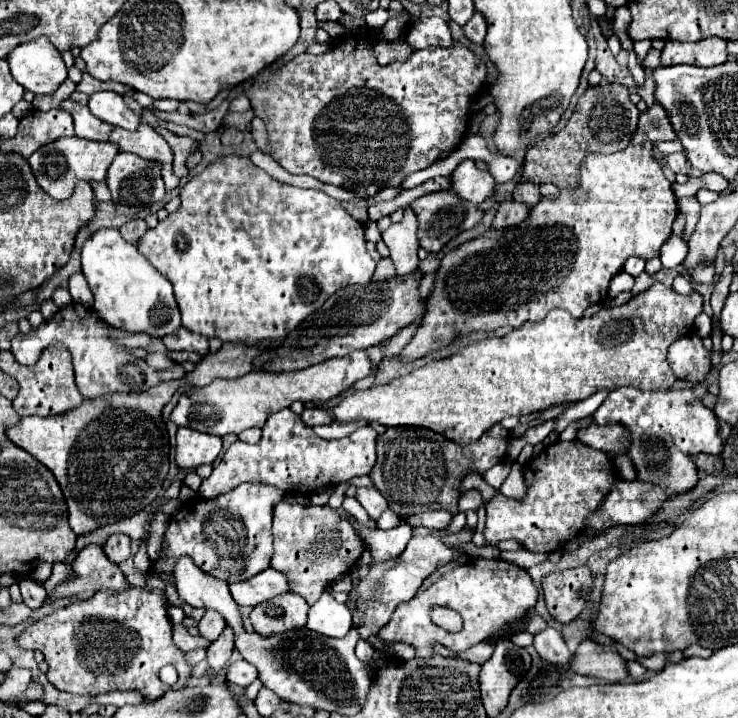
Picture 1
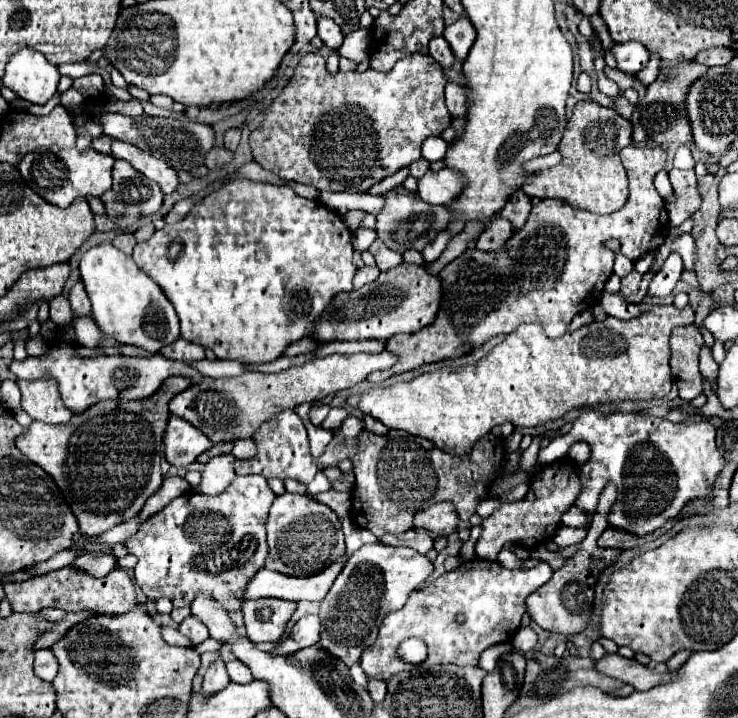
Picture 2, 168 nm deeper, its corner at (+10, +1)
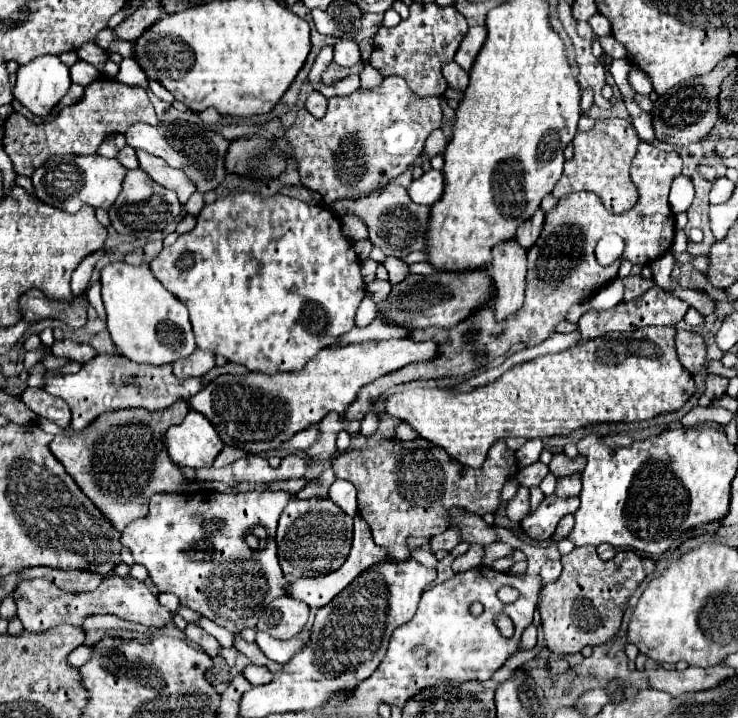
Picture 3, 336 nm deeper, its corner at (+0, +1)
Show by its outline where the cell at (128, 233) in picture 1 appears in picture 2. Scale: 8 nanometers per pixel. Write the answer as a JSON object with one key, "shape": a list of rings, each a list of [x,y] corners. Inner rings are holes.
{"shape":[[[118,233],[112,241],[118,249],[122,249],[126,255],[132,255],[132,249],[136,245],[136,237],[132,233]]]}

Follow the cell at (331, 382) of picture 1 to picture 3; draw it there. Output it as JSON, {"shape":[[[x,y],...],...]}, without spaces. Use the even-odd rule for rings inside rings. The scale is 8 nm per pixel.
{"shape":[[[410,337],[328,347],[328,349],[322,349],[314,359],[310,359],[302,371],[274,373],[274,375],[264,375],[264,373],[222,375],[222,377],[214,379],[210,385],[206,385],[206,389],[202,389],[198,395],[190,397],[188,403],[194,411],[202,413],[214,425],[214,429],[216,429],[216,433],[220,433],[220,439],[224,441],[224,445],[234,445],[248,453],[262,453],[262,451],[280,447],[280,443],[284,443],[298,431],[308,429],[310,425],[316,425],[330,411],[344,413],[344,409],[356,399],[358,389],[362,389],[370,381],[374,381],[386,373],[398,371],[410,363],[434,359],[434,355],[438,355],[438,345],[434,341],[414,341]]]}

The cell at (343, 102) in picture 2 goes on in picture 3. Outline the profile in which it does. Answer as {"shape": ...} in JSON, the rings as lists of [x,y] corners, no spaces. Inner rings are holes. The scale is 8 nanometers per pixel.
{"shape":[[[386,77],[374,91],[358,89],[350,97],[328,99],[328,111],[322,119],[312,117],[308,111],[300,111],[296,123],[286,131],[286,139],[294,147],[298,161],[300,181],[306,189],[322,195],[326,203],[336,199],[360,199],[388,185],[394,177],[404,173],[414,159],[422,153],[426,137],[442,123],[440,97],[416,97],[402,77]]]}

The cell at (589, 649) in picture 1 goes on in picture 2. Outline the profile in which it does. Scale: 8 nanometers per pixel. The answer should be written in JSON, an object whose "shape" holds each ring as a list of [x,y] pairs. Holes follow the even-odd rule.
{"shape":[[[604,655],[602,659],[594,661],[594,665],[596,665],[598,673],[624,681],[624,683],[630,683],[638,691],[652,689],[668,679],[666,675],[654,673],[648,667],[640,665],[636,659],[626,659],[622,655]]]}

